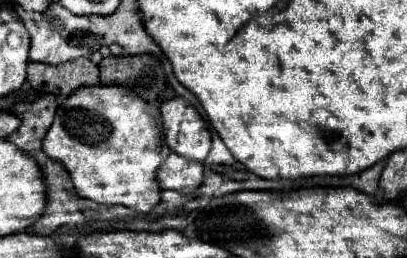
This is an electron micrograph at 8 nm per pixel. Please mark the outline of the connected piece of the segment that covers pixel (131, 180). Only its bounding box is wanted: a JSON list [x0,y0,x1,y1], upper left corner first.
[43,85,171,213]

